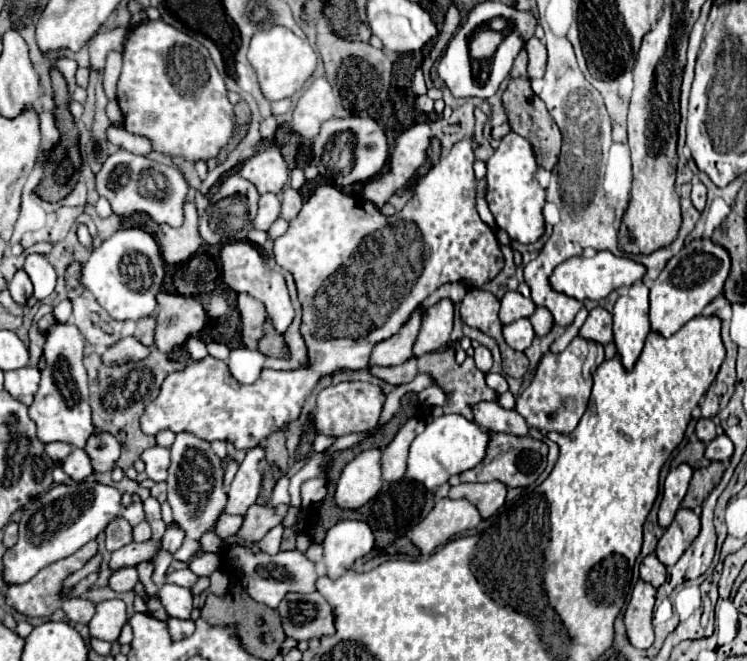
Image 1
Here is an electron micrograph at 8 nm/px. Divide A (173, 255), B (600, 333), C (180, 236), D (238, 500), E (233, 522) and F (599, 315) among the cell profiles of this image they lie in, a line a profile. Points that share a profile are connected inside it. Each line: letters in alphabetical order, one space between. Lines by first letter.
A C
B F
D
E

